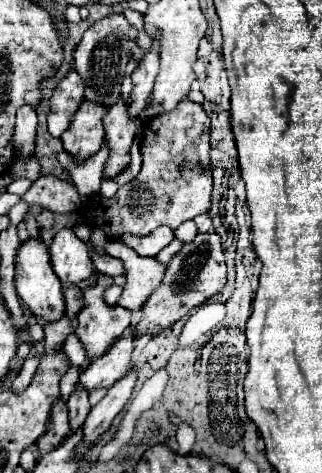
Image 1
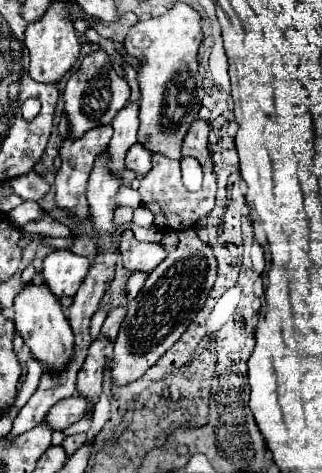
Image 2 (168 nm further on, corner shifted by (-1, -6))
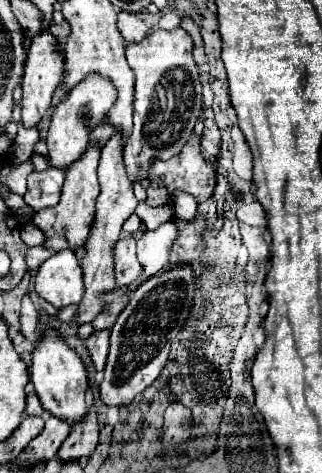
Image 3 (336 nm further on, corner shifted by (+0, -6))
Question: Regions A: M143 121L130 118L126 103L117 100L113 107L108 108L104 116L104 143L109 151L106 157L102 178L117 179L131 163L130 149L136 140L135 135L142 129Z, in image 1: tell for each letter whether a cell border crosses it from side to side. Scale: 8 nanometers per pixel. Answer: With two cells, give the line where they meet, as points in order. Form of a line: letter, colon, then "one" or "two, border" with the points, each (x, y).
A: one

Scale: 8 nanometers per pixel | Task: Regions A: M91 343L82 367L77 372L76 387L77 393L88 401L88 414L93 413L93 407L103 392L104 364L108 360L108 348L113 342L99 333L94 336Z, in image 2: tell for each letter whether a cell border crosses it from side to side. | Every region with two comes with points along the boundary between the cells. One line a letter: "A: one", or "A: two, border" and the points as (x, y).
A: one

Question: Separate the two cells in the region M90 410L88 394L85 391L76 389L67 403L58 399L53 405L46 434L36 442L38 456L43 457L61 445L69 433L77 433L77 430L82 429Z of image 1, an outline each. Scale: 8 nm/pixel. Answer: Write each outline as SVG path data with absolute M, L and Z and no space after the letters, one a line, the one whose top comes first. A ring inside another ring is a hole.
M76 389L69 397L67 404L70 433L77 433L82 429L86 417L89 415L91 406L88 394Z
M60 398L58 402L53 405L46 434L41 436L36 442L38 456L43 457L44 454L47 454L50 450L57 448L61 445L61 442L69 436L69 433L70 427L67 404Z

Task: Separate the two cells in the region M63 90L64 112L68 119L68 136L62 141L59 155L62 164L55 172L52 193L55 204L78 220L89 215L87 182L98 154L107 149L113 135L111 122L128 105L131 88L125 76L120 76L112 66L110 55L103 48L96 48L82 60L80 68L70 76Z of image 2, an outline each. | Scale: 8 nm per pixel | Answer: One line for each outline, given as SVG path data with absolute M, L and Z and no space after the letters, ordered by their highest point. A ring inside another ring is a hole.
M96 48L82 60L80 68L70 76L66 88L63 90L64 112L68 119L68 137L81 138L83 134L96 126L111 124L128 105L131 88L125 76L120 76L118 70L112 66L110 55L103 48Z
M106 124L86 131L81 138L70 138L67 136L62 141L61 148L59 149L62 164L58 168L58 172L55 172L52 193L55 194L55 204L78 220L86 219L89 215L87 182L90 178L90 173L92 173L95 159L97 159L99 153L107 149L112 135L113 126Z

